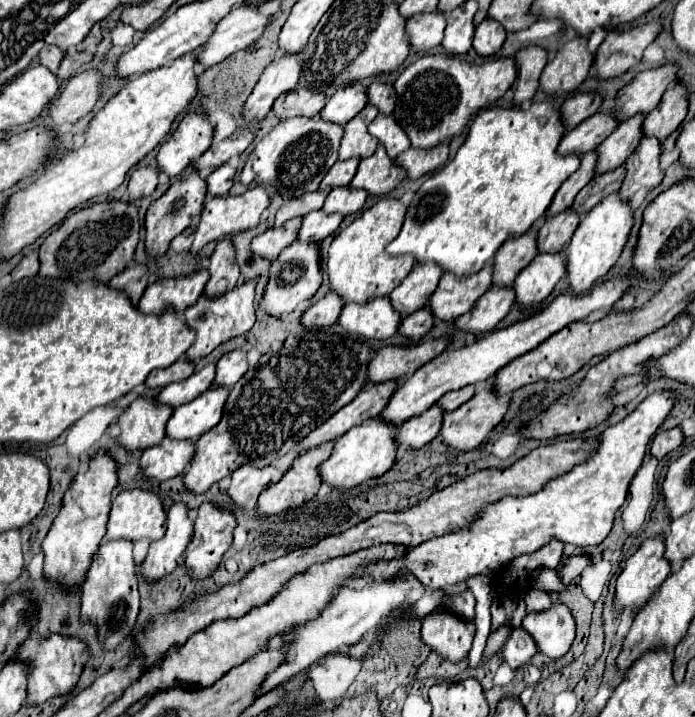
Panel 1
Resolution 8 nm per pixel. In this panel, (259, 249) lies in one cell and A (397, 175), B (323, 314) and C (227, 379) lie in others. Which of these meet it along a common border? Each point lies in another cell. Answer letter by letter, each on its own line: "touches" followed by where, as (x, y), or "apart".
A: apart
B: apart
C: apart

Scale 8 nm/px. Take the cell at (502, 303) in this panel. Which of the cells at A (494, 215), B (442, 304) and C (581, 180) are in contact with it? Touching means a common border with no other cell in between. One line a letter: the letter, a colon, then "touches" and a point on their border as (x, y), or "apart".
A: apart
B: touches (473, 304)
C: apart

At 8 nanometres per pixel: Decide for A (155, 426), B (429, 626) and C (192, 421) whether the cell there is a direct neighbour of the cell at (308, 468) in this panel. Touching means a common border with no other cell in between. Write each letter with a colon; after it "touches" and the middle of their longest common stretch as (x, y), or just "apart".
A: apart
B: apart
C: apart

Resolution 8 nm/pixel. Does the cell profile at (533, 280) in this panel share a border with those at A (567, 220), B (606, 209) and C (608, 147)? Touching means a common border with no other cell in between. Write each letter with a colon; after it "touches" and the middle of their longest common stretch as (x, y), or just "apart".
A: touches (549, 254)
B: touches (564, 263)
C: apart

